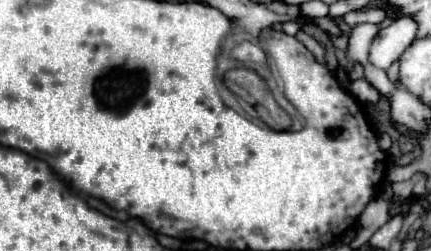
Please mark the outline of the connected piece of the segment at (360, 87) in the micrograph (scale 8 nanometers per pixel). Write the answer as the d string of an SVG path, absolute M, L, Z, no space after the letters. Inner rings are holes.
M355 80L351 82L351 92L353 96L357 96L361 102L377 102L379 100L379 92L365 80Z

